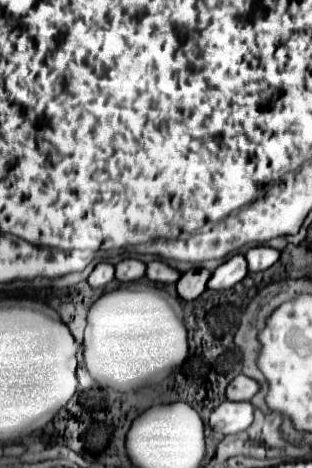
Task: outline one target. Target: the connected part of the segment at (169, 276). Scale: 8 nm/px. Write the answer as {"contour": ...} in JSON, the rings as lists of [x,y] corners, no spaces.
{"contour":[[[150,261],[148,269],[146,269],[146,277],[154,283],[176,283],[180,279],[180,271],[168,267],[162,261]]]}

